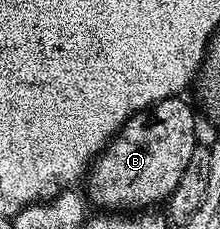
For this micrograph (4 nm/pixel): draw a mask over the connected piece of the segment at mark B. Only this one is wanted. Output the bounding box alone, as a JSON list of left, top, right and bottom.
[88,98,196,210]

